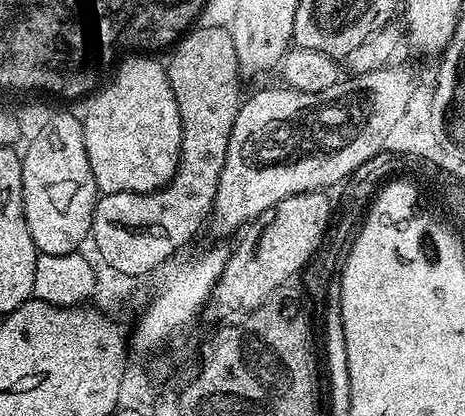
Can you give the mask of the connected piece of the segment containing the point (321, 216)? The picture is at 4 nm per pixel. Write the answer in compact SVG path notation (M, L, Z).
M326 191L290 196L250 221L239 245L230 249L223 272L211 291L206 315L219 320L215 322L230 321L261 306L270 292L290 281L290 276L298 277L323 243L332 223L331 200L327 196L330 195Z

